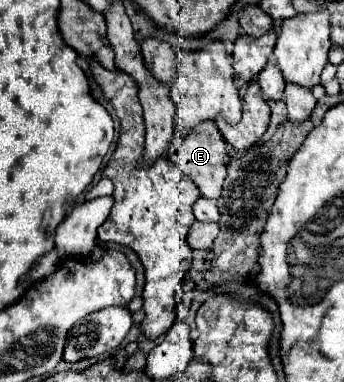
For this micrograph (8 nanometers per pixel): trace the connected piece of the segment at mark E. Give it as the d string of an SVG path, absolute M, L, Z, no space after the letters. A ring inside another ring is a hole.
M204 122L190 136L186 136L182 140L176 138L170 144L168 158L180 168L180 172L184 172L188 178L192 178L192 182L198 186L202 198L218 198L220 190L222 190L222 182L226 178L226 162L228 162L226 150L228 150L228 144L220 136L216 124Z

